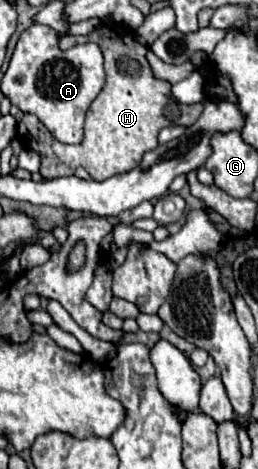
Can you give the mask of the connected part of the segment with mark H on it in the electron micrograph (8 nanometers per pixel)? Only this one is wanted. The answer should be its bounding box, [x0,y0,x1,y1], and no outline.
[18,24,202,182]

